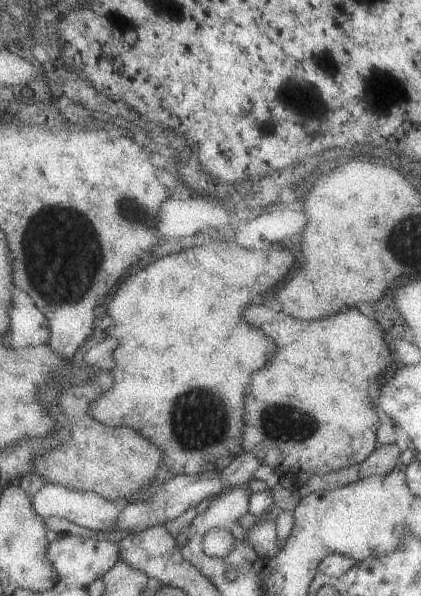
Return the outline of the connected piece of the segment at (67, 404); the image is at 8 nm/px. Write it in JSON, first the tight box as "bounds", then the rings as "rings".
{"bounds":[34,369,162,502],"rings":[[[94,369],[92,377],[80,385],[62,386],[62,395],[56,399],[62,414],[75,421],[70,437],[54,449],[34,457],[34,472],[44,484],[56,484],[76,491],[91,491],[117,502],[128,500],[138,489],[146,489],[162,467],[162,451],[152,445],[138,430],[121,426],[109,428],[86,416],[87,407],[104,391],[110,389],[113,379],[110,371]]]}

